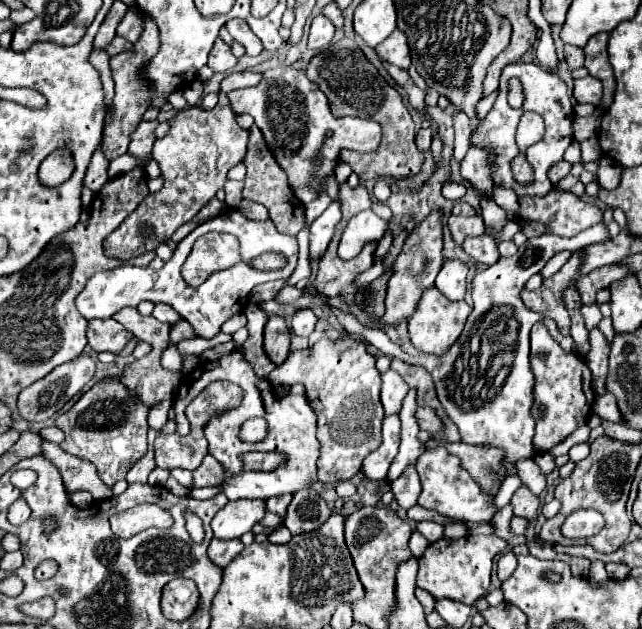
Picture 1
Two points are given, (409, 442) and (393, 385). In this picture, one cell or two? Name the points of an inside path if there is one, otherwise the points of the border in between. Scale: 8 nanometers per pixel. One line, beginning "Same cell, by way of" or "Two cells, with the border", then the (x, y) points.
Two cells, with the border (399, 415), (399, 412), (402, 408), (403, 400), (405, 399), (405, 396), (407, 395), (410, 389)

